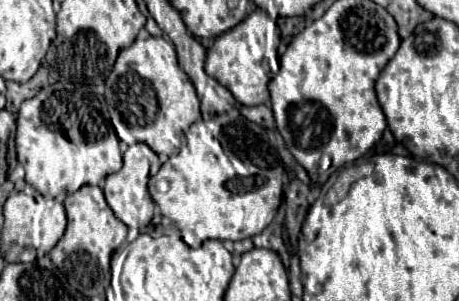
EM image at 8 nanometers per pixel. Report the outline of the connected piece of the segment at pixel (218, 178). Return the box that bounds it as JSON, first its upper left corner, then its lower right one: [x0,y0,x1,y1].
[149,119,285,249]

